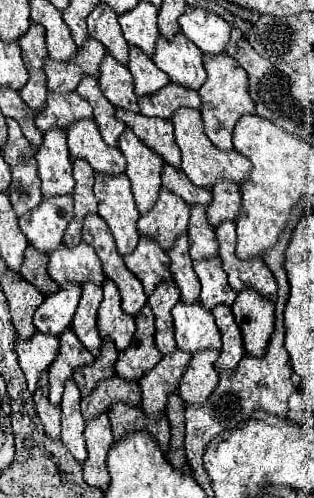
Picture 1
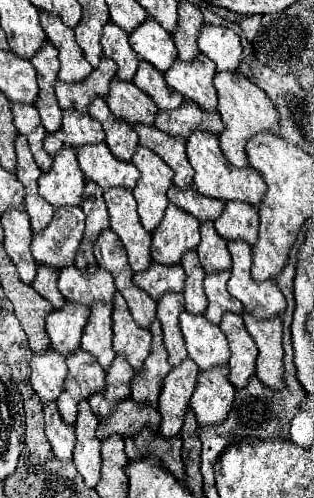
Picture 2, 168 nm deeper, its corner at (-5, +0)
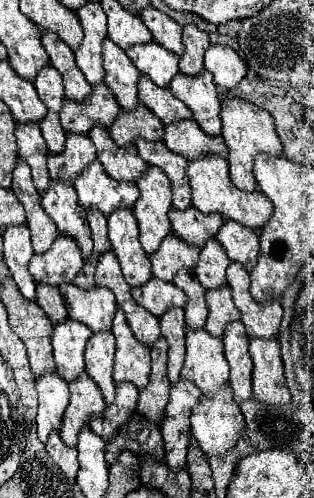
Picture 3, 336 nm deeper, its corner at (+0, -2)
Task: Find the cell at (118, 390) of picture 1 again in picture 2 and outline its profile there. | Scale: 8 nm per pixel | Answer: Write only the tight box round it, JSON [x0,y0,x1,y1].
[96,398,160,438]

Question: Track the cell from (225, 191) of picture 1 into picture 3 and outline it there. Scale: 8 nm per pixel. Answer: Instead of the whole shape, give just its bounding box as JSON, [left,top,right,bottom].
[215,220,259,272]

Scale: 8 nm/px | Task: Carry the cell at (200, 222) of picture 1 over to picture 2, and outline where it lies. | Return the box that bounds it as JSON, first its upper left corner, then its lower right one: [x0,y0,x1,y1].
[196,220,232,272]

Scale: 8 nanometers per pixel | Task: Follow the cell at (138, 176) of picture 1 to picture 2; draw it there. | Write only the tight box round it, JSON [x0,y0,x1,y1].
[132,146,172,232]

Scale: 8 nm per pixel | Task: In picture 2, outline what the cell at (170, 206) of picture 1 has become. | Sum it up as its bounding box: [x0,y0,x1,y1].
[152,204,200,264]

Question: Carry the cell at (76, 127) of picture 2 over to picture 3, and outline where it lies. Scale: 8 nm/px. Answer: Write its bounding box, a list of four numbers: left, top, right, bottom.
[47,136,97,186]

